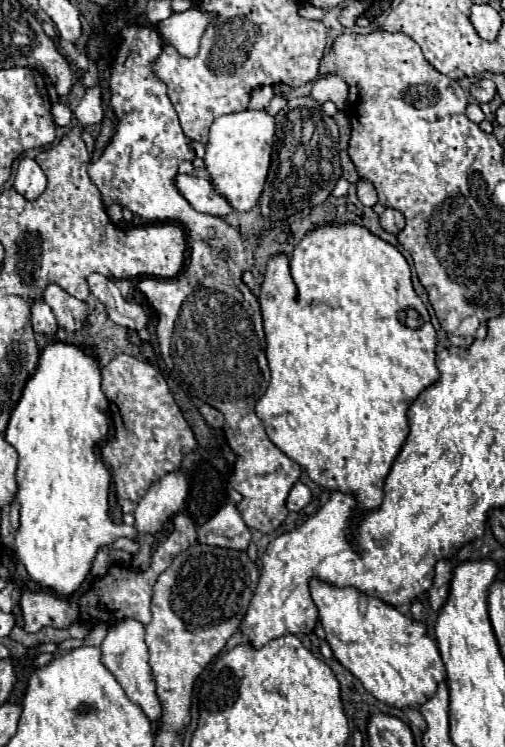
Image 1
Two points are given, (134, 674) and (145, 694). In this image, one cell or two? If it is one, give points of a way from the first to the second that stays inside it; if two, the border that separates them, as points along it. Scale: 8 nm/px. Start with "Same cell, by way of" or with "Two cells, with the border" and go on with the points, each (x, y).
Same cell, by way of (140, 680)

